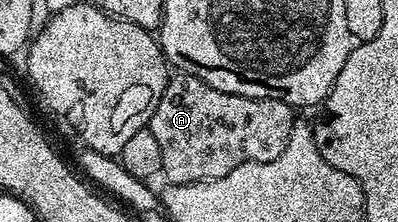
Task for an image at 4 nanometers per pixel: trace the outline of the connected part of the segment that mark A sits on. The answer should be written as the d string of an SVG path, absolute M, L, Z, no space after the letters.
M176 73L169 78L166 89L162 89L162 97L150 117L147 129L154 133L162 153L160 175L168 178L167 182L172 185L190 185L226 177L226 173L234 173L238 165L265 163L274 161L274 157L282 157L282 149L286 149L297 121L297 112L282 101L222 93L222 89L214 89L214 85L206 85L206 81L198 77Z

